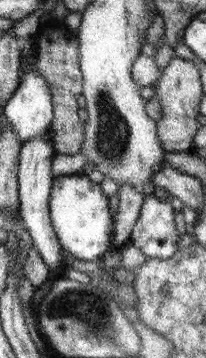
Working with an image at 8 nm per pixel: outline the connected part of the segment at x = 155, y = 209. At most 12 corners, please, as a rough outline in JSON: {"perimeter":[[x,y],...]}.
{"perimeter":[[145,196],[130,245],[151,259],[174,256],[176,211]]}

